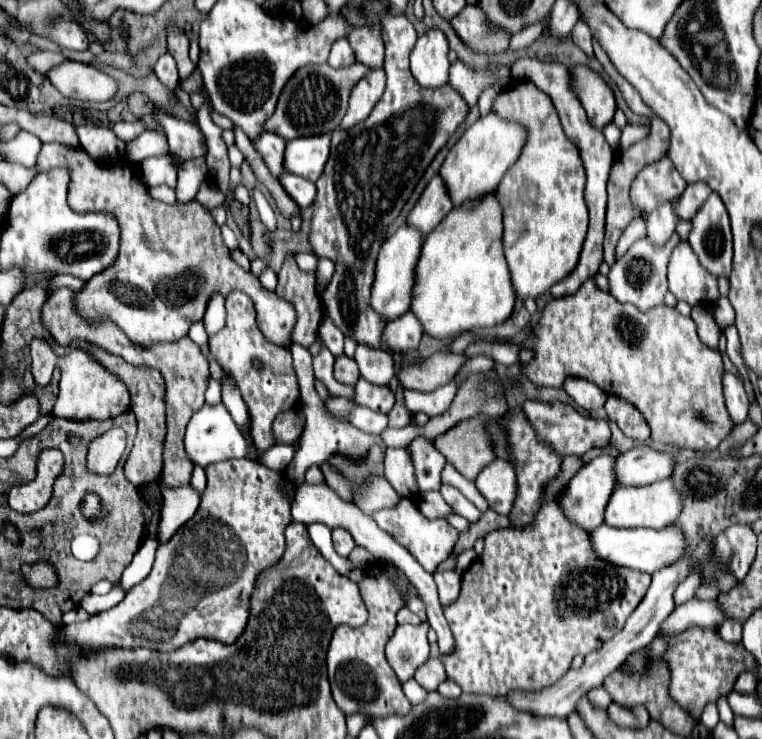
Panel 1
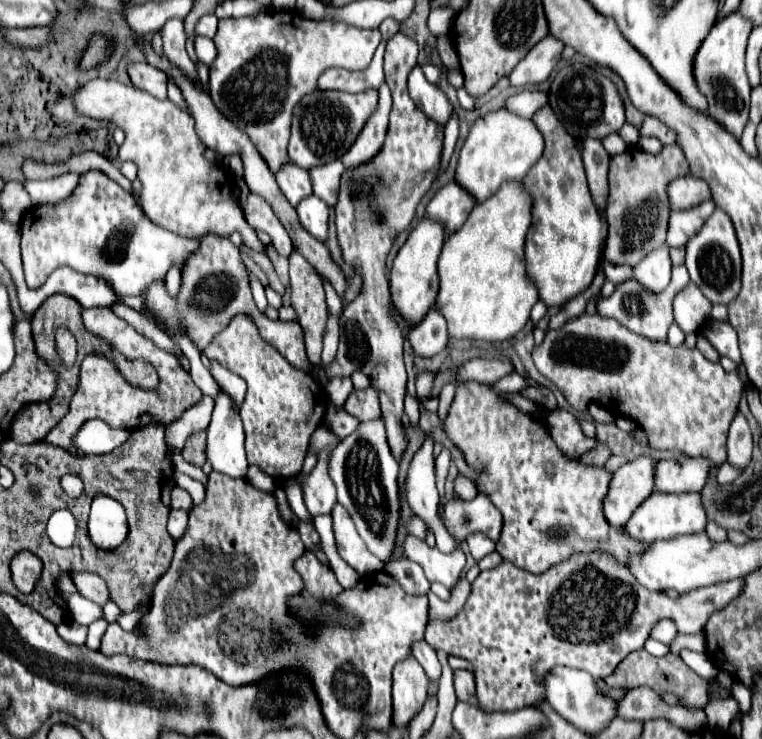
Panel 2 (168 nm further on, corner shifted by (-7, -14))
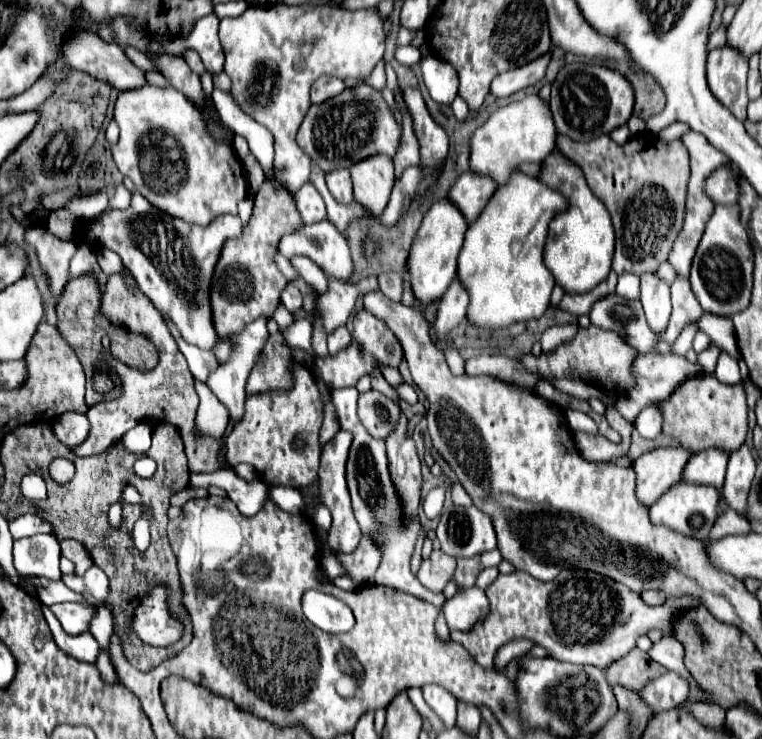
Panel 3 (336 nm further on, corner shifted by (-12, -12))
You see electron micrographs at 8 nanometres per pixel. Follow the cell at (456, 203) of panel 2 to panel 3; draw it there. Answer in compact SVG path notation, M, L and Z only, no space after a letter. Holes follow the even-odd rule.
M467 171L451 187L449 199L461 209L461 213L465 213L467 221L471 223L479 217L479 213L495 193L495 189L497 183L491 177Z

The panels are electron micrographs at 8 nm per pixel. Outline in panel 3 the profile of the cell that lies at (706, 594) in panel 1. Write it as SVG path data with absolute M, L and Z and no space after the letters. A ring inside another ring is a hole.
M565 569L553 581L547 581L547 583L533 579L525 571L513 571L509 575L499 575L489 585L487 597L491 603L489 617L485 621L481 621L469 633L451 633L451 639L465 645L465 649L469 649L471 657L483 667L493 667L493 657L503 643L507 643L515 637L527 637L527 639L535 641L537 645L545 647L553 659L569 661L569 663L577 663L577 665L595 665L599 669L607 669L607 665L625 657L625 653L629 653L629 649L635 647L637 639L641 635L645 635L649 629L657 627L665 635L669 635L669 625L671 625L673 617L685 607L697 607L697 601L693 601L691 597L689 599L687 597L667 599L667 603L663 603L661 607L649 607L641 601L641 597L637 593L625 589L625 585L617 585L615 581L609 581L607 577L601 577L593 571L577 571L577 569Z

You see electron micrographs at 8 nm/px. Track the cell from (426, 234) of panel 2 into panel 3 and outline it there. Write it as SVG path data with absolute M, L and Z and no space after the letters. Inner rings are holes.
M447 197L435 201L431 209L425 213L423 223L409 251L409 273L411 273L413 293L417 301L429 303L429 301L441 299L445 289L449 287L449 281L457 277L457 257L463 247L467 227L469 223L465 215Z

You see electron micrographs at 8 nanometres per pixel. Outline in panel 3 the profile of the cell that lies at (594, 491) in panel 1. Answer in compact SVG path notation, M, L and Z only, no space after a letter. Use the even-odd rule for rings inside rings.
M659 447L635 459L639 501L653 505L669 487L677 485L691 455L693 451L683 447Z

